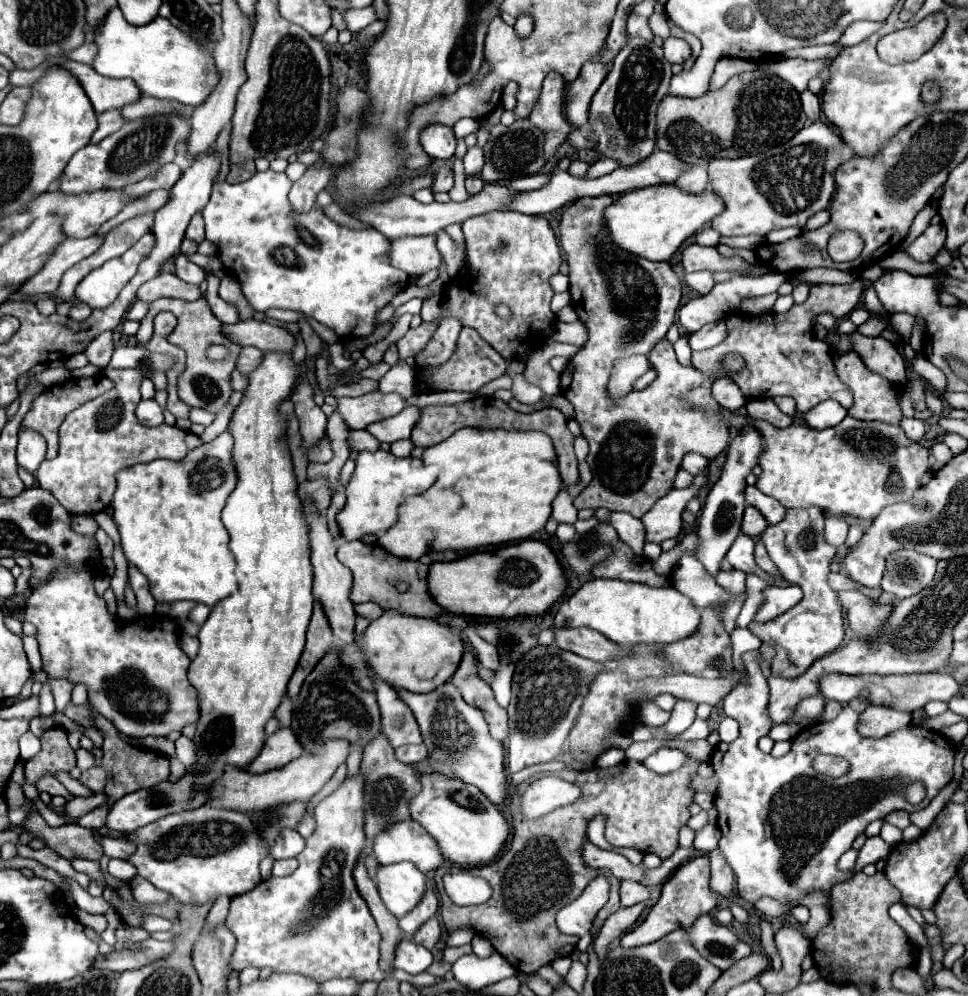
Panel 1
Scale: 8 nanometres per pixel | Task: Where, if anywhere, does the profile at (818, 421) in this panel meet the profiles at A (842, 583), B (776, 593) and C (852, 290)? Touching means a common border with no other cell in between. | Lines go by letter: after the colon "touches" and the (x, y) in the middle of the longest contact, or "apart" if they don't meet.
A: apart
B: apart
C: touches (823, 401)

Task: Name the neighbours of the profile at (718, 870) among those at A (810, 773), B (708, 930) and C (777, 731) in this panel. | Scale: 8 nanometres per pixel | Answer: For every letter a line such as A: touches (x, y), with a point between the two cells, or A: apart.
A: touches (730, 867)
B: apart
C: apart

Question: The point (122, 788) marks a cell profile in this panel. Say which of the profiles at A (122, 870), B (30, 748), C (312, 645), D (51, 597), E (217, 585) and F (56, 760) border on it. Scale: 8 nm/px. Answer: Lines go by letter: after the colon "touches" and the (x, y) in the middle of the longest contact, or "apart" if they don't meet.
A: apart
B: apart
C: apart
D: touches (103, 716)
E: apart
F: apart

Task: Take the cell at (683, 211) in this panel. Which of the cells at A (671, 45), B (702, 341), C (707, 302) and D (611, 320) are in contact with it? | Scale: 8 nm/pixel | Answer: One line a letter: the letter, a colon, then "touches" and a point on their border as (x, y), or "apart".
A: apart
B: apart
C: apart
D: touches (624, 248)

